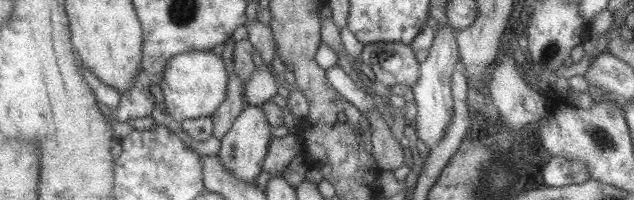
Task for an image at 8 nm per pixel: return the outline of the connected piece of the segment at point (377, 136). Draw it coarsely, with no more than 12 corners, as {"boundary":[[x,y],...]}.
{"boundary":[[376,112],[364,113],[371,155],[381,170],[403,164],[402,142]]}

